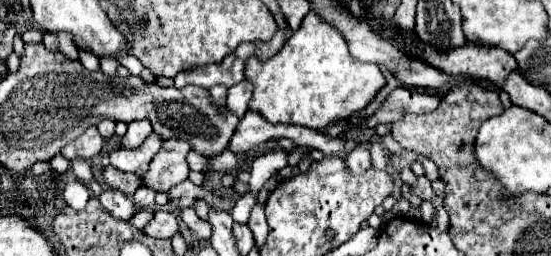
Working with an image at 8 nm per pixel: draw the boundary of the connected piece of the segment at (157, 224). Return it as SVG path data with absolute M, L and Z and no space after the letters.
M159 209L155 211L155 217L141 231L155 239L171 239L179 231L179 223L173 213Z

